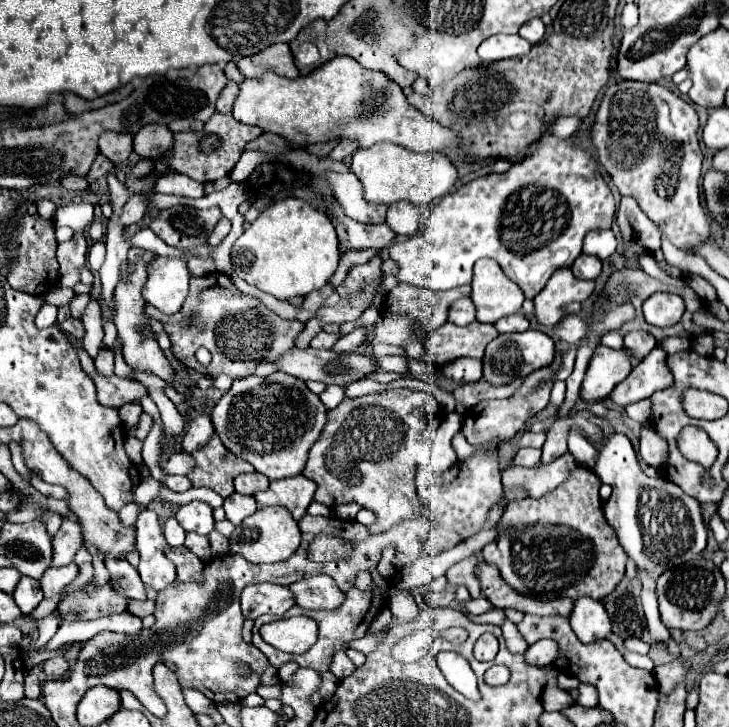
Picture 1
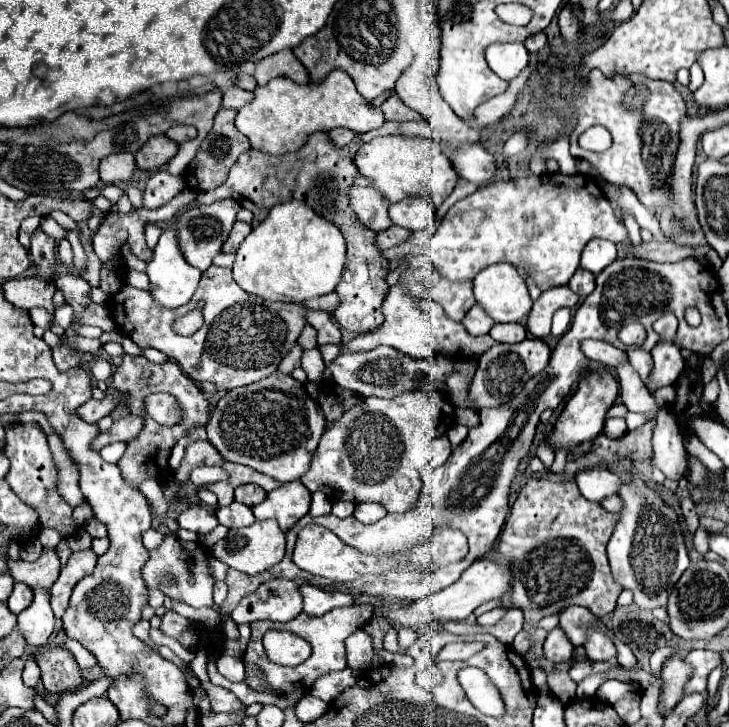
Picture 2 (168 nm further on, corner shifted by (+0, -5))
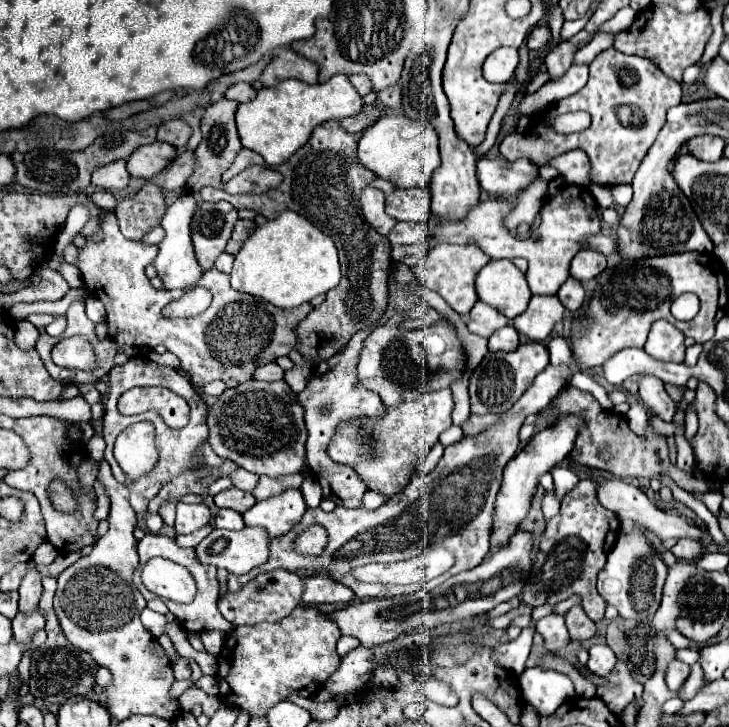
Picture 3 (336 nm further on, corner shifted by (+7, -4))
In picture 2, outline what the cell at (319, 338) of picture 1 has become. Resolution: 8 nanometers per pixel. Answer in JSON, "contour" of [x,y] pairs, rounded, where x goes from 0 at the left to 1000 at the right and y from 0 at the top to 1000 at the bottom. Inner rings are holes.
{"contour":[[[427,479],[427,481],[416,484],[413,506],[421,512],[421,520],[427,525],[438,525],[438,517],[443,514],[443,506],[446,506],[446,498],[443,498],[443,490],[440,490],[438,479]]]}

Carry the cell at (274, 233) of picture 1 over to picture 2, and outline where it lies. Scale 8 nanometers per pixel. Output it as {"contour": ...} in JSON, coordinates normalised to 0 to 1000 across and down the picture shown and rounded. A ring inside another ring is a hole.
{"contour":[[[399,275],[391,281],[380,281],[372,286],[369,297],[344,316],[344,322],[331,333],[328,344],[322,347],[320,363],[320,382],[322,388],[342,404],[350,404],[364,413],[380,415],[416,415],[429,407],[443,407],[460,399],[473,360],[473,330],[460,308],[449,305],[446,300],[435,297],[421,286],[421,281],[410,275]]]}

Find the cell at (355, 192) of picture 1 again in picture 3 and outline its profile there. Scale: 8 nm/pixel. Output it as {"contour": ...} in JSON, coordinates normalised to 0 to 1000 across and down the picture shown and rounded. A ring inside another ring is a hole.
{"contour":[[[502,257],[497,263],[494,282],[497,282],[497,293],[499,293],[502,304],[516,318],[521,318],[521,323],[532,323],[538,318],[538,312],[546,307],[543,301],[538,301],[538,298],[529,296],[529,290],[527,290],[527,265],[521,260]]]}

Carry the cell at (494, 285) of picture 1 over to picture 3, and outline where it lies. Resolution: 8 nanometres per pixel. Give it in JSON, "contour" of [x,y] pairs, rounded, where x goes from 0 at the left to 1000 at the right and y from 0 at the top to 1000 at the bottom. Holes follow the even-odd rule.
{"contour":[[[672,359],[653,381],[656,411],[689,428],[697,439],[719,431],[730,409],[722,378],[700,359]]]}

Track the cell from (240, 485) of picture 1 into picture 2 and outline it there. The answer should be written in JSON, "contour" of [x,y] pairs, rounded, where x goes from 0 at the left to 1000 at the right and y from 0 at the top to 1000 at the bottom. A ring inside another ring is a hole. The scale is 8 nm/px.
{"contour":[[[333,666],[322,674],[322,688],[339,696],[350,696],[353,691],[361,691],[366,682],[366,677],[361,671],[355,671],[353,666]]]}

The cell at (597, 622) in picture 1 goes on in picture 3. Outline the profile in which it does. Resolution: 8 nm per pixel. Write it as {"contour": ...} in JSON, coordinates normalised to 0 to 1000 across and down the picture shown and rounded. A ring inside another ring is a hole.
{"contour":[[[812,887],[809,890],[809,909],[807,909],[807,920],[815,928],[831,931],[834,926],[840,926],[845,915],[845,901],[840,898],[840,893],[834,887]]]}

